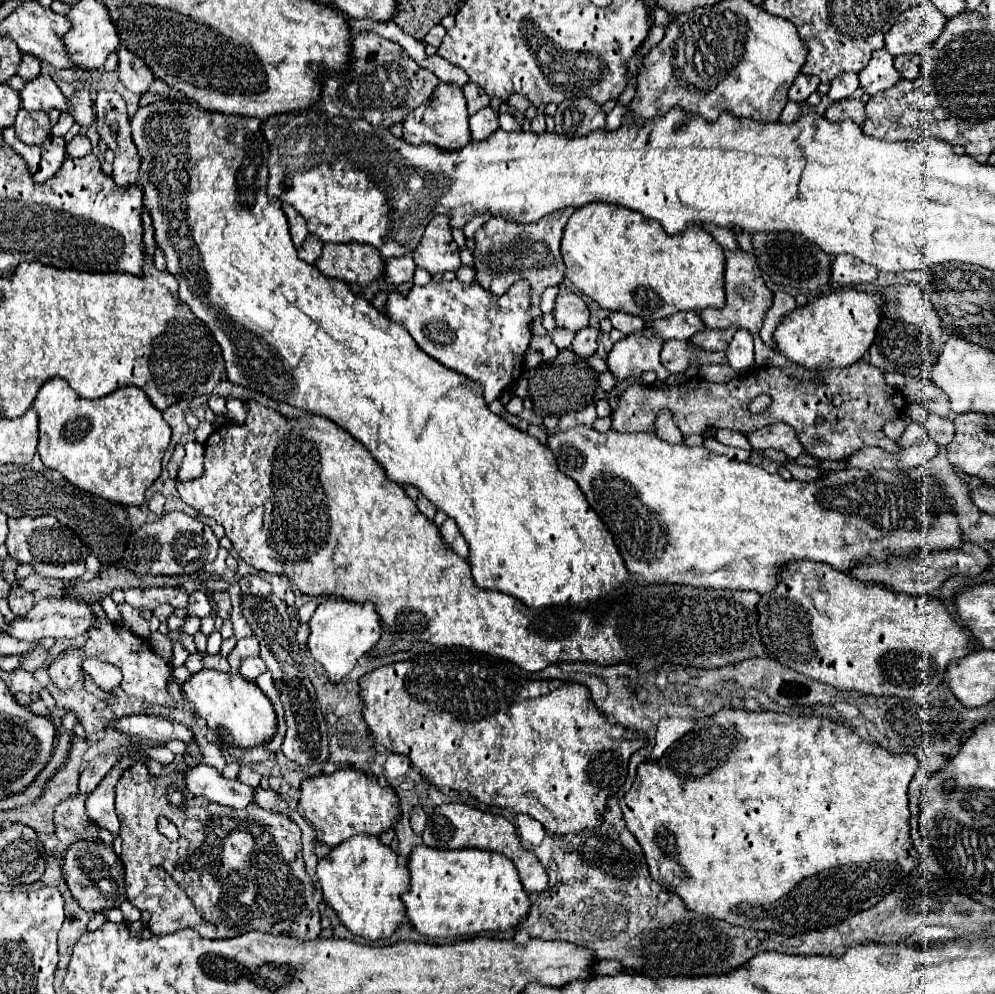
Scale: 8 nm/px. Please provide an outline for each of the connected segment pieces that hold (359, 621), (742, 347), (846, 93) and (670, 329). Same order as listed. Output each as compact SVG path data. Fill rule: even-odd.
M328 599L318 605L316 613L310 619L308 649L312 657L328 671L330 681L338 683L344 675L348 675L354 669L356 661L378 643L380 633L382 633L382 623L380 623L374 603Z
M738 329L728 351L728 363L736 373L742 373L754 365L754 351L752 351L752 335L748 331Z
M842 73L838 75L836 79L830 81L830 91L828 91L828 97L832 101L842 101L842 99L848 99L852 97L852 93L858 89L858 75L856 73Z
M680 311L668 319L658 319L652 325L652 331L658 333L662 339L678 339L688 341L692 335L702 331L706 325L696 311Z

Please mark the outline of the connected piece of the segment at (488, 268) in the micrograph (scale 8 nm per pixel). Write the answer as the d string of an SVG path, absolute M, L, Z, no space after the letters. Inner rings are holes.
M574 207L558 209L552 215L546 215L536 223L516 223L502 215L494 215L474 235L476 281L486 291L492 291L494 295L504 295L516 279L528 279L532 285L532 293L530 293L532 303L540 305L540 297L544 289L550 285L560 285L564 279L560 239L562 239L562 229L572 213L574 213Z

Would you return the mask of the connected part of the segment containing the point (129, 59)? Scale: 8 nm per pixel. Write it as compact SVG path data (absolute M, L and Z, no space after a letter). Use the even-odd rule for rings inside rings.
M124 45L118 49L118 59L120 59L118 63L120 81L134 93L146 93L156 79L150 67L132 51L128 51Z

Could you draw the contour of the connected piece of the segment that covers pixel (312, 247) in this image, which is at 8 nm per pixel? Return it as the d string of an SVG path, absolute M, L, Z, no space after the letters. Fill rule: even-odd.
M308 235L304 245L298 249L298 257L302 261L306 261L308 265L314 265L316 259L320 257L320 253L322 253L322 247L324 247L322 239L316 239L316 235Z

